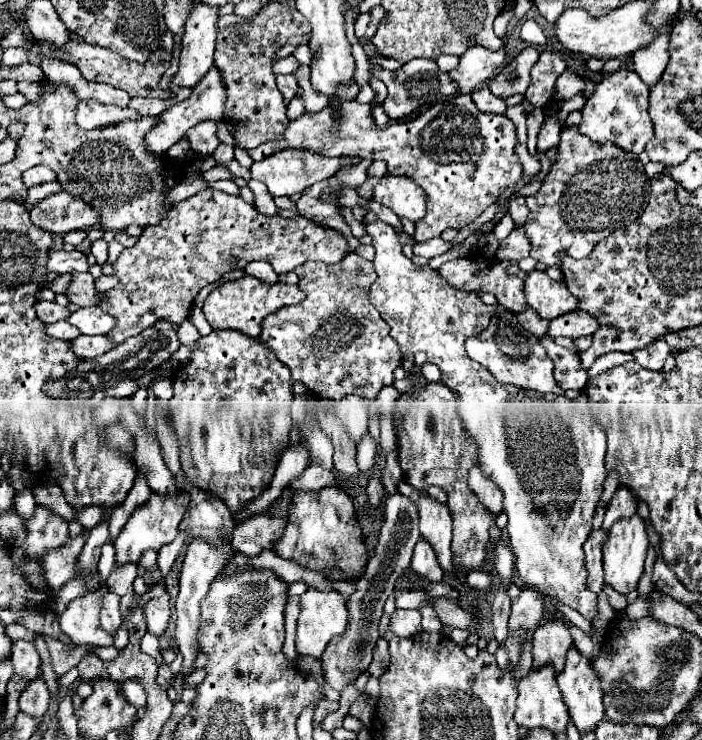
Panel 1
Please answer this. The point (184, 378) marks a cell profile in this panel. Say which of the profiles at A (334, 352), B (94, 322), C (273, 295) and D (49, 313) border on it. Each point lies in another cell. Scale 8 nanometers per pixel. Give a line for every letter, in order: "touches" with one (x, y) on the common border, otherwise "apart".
A: touches (277, 358)
B: apart
C: touches (238, 331)
D: apart

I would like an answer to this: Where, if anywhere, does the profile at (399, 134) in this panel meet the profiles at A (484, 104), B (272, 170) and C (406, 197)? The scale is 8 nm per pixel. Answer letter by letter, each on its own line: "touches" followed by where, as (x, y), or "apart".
A: touches (481, 110)
B: touches (307, 150)
C: touches (420, 189)

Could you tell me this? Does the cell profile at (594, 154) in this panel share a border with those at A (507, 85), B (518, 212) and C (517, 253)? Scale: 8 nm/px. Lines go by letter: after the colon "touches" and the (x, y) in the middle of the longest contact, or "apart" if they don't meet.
A: apart
B: touches (529, 211)
C: touches (528, 239)

